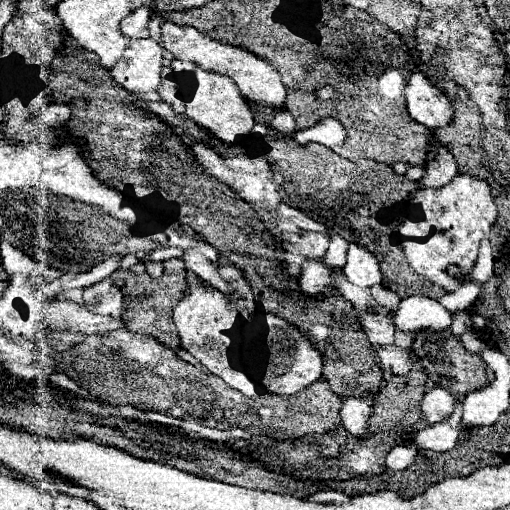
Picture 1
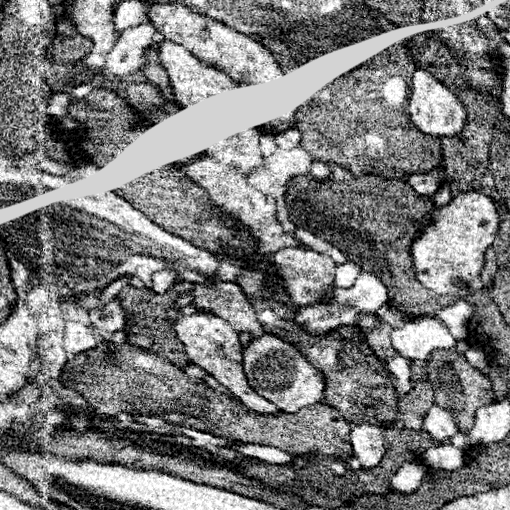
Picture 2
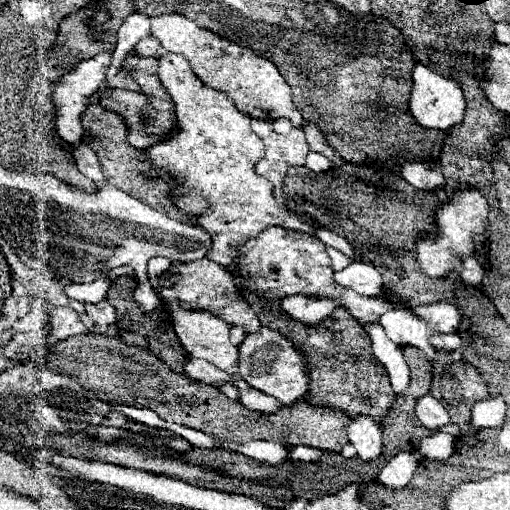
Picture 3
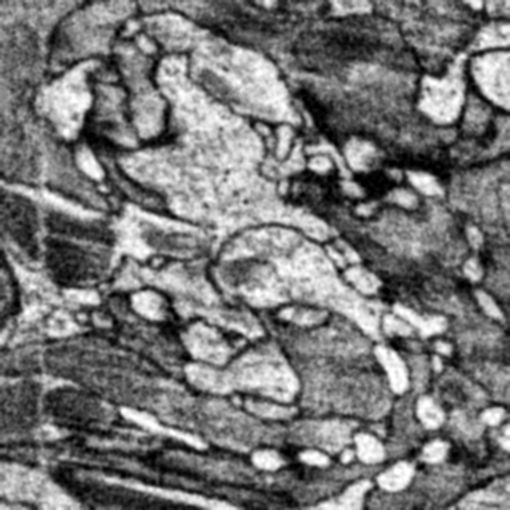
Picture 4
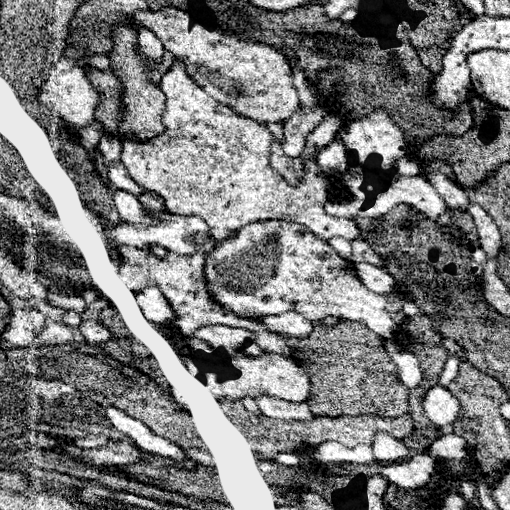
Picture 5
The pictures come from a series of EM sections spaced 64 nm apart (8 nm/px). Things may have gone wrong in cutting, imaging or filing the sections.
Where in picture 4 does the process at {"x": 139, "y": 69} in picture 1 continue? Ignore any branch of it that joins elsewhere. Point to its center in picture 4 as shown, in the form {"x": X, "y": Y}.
{"x": 146, "y": 45}

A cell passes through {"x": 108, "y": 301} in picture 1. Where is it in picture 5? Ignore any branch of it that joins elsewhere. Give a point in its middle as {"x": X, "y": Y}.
{"x": 96, "y": 334}

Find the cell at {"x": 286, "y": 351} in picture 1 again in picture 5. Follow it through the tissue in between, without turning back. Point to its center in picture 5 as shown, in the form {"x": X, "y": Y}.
{"x": 275, "y": 376}

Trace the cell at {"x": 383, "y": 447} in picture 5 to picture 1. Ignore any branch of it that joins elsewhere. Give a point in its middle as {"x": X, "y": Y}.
{"x": 356, "y": 413}

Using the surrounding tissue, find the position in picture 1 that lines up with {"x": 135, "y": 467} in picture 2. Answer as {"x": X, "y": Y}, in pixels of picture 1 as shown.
{"x": 133, "y": 462}

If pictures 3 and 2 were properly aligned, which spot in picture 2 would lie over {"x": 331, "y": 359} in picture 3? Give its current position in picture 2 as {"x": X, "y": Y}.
{"x": 339, "y": 377}

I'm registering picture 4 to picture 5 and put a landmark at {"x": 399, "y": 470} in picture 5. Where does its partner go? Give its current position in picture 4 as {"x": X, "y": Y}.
{"x": 383, "y": 479}

